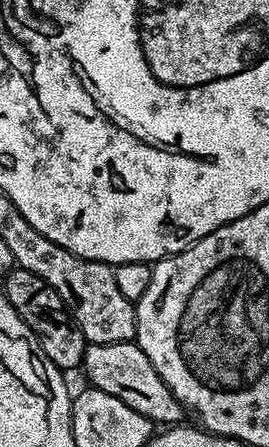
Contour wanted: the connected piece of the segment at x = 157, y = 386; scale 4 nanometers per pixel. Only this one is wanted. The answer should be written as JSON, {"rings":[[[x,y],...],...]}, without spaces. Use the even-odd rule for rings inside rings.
{"rings":[[[135,341],[85,345],[83,370],[88,377],[87,385],[91,389],[110,392],[110,396],[118,396],[122,404],[130,404],[134,412],[142,412],[142,416],[149,418],[152,423],[180,424],[185,421],[184,407],[170,392],[170,388],[166,388],[162,376],[154,372],[154,364],[150,364],[146,352],[142,352],[142,348],[136,345]]]}

